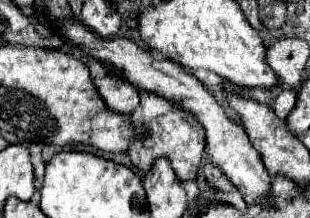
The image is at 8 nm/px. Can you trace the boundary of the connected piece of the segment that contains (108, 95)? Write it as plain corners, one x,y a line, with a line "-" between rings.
104,76
104,78
92,78
96,92
104,100
106,108
114,114
130,114
138,106
138,92
132,84

